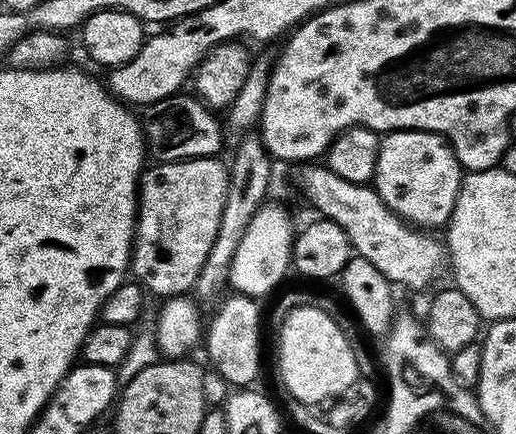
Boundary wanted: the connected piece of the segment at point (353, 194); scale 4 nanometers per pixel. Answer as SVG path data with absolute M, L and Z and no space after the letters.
M309 163L297 173L297 181L305 197L318 210L320 216L339 223L353 244L356 256L367 259L394 286L406 285L409 289L425 289L447 265L447 249L432 232L414 227L393 213L372 184L356 185L332 173L321 163Z

